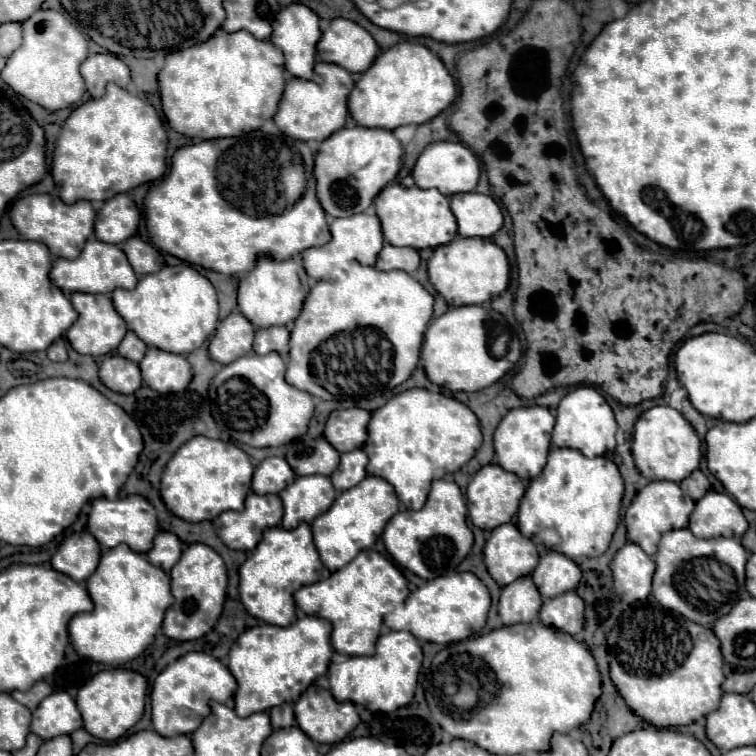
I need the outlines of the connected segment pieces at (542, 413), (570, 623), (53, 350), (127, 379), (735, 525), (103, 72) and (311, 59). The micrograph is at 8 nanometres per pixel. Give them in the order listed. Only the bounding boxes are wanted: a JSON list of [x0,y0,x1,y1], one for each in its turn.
[[495,407,555,479],[539,591,585,635],[47,339,67,361],[99,355,143,395],[689,491,747,541],[81,53,131,99],[271,3,321,79]]

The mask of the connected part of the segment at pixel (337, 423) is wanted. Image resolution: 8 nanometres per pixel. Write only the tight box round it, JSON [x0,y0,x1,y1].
[325,407,369,451]

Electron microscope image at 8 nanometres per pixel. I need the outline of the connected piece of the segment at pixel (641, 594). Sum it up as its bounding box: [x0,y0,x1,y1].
[611,543,655,601]

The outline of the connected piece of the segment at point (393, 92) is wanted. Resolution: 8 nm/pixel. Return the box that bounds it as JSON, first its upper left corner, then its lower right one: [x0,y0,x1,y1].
[349,41,455,131]

